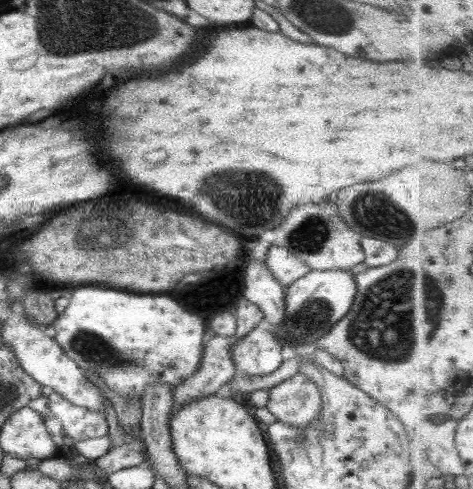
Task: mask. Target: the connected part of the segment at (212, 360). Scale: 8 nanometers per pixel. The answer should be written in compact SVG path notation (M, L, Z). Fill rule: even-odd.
M216 335L205 342L197 372L172 390L172 409L199 397L213 395L220 384L232 380L237 373L229 358L230 346L229 339Z

